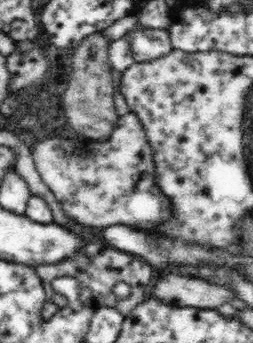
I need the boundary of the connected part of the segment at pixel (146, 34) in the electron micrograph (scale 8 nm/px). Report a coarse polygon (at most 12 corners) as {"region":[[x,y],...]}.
{"region":[[168,28],[127,32],[135,62],[151,61],[172,48]]}

